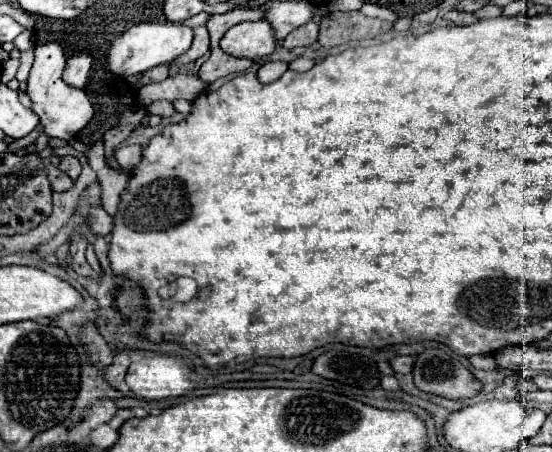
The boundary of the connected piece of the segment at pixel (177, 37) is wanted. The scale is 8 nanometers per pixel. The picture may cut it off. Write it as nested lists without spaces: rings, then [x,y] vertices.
[[[146,22],[146,24],[132,26],[130,30],[126,30],[120,38],[112,42],[108,52],[108,70],[124,78],[132,74],[142,74],[154,66],[168,64],[180,54],[184,54],[192,46],[192,40],[194,40],[194,30],[186,24]]]

